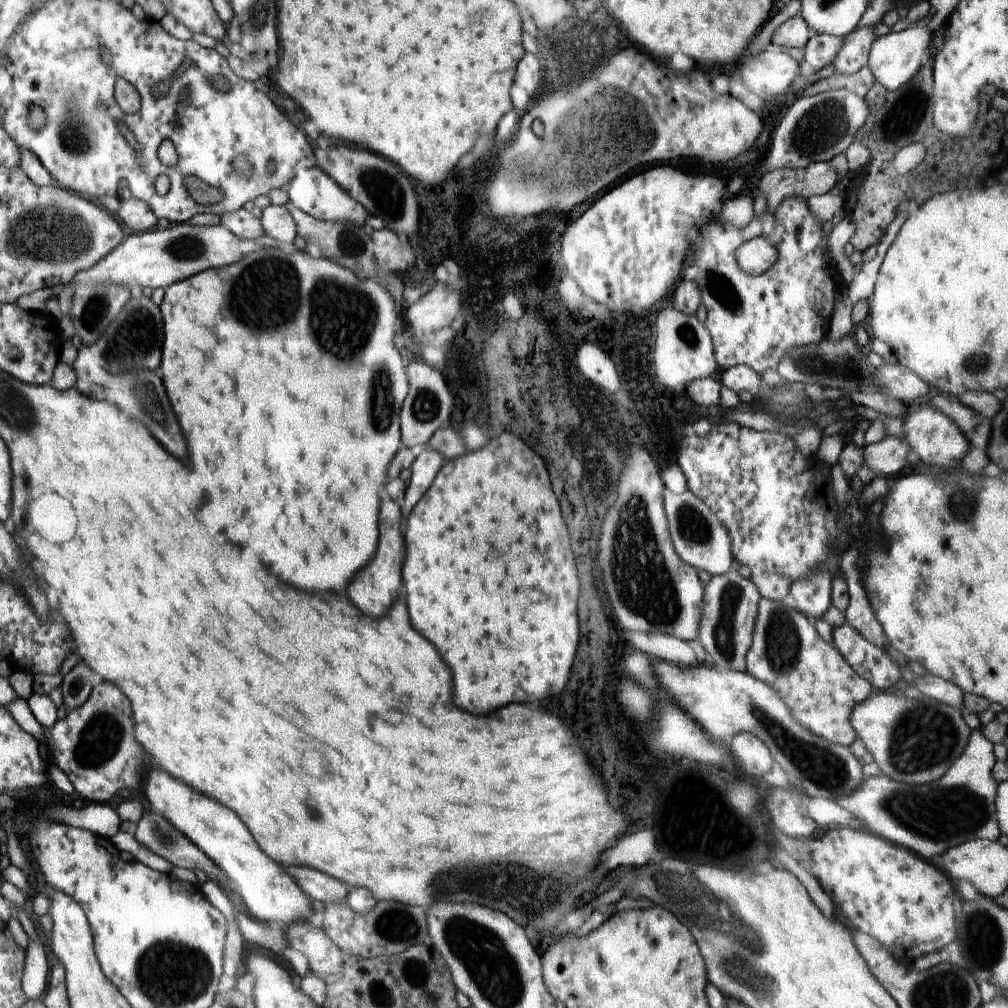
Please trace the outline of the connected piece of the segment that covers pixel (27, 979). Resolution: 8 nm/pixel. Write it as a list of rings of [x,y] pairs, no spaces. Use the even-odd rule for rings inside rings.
[[[40,936],[28,940],[26,966],[22,976],[22,989],[27,1000],[40,998],[49,983],[50,970],[42,942],[44,940]]]

